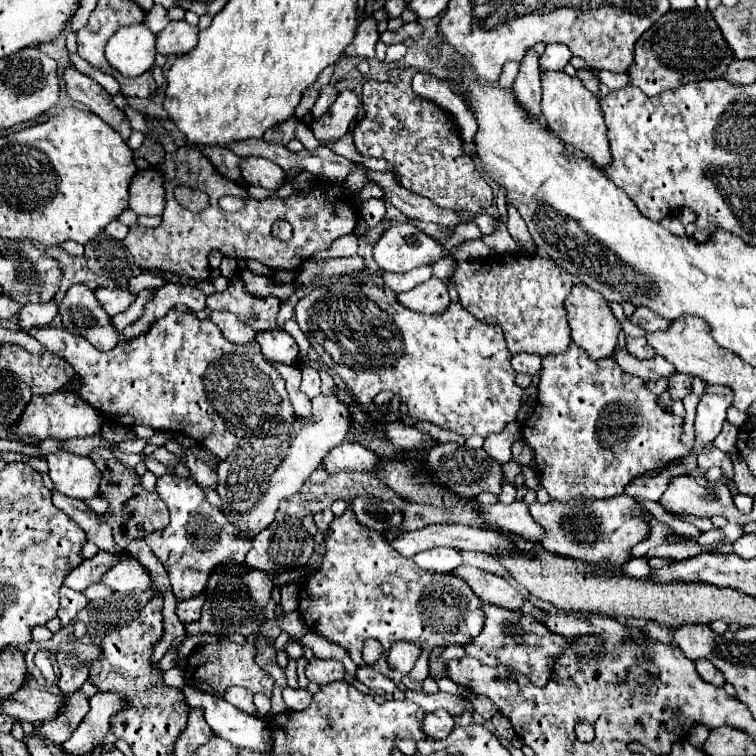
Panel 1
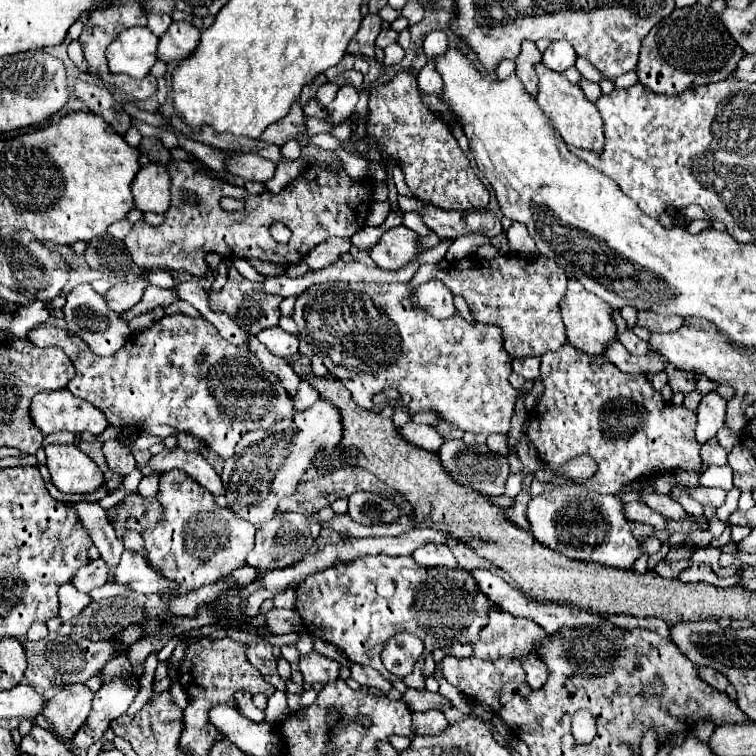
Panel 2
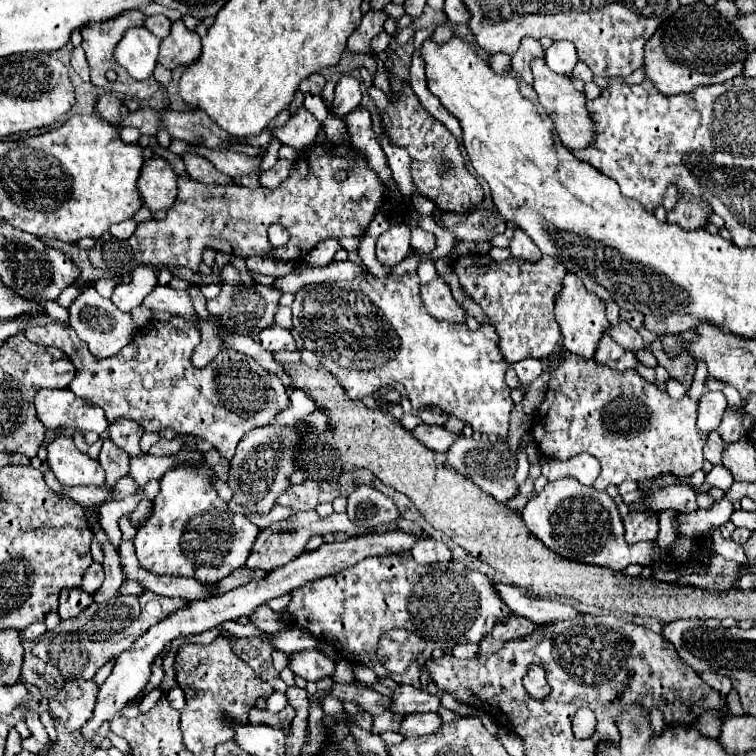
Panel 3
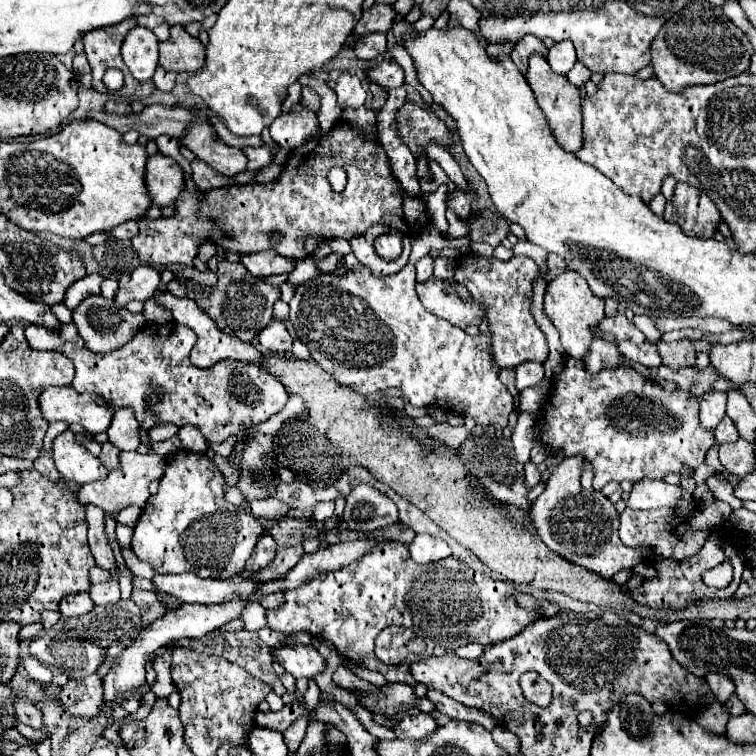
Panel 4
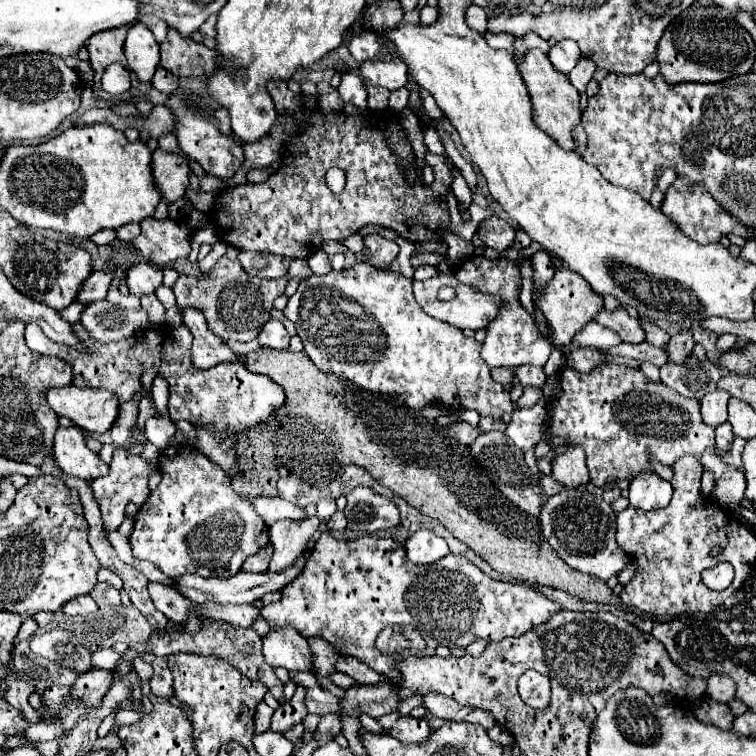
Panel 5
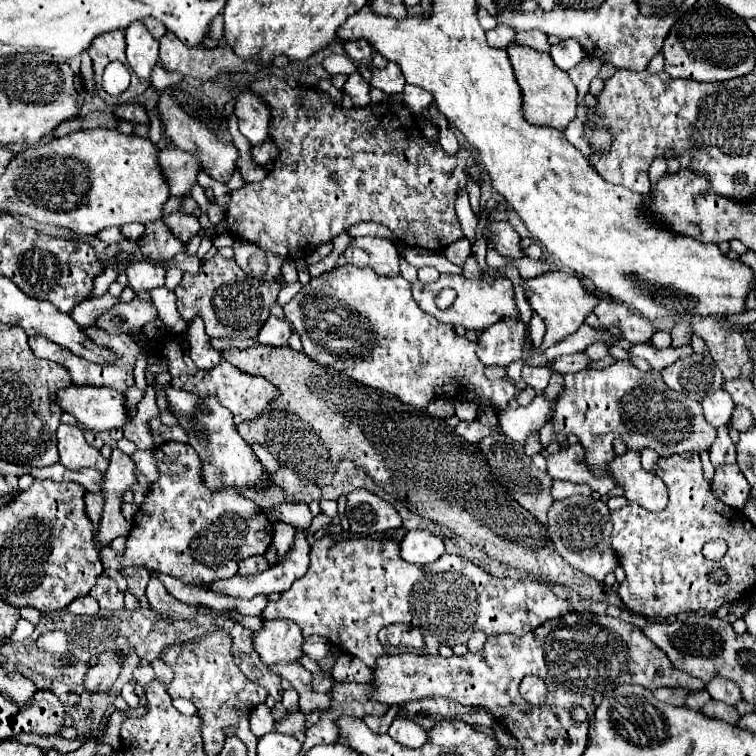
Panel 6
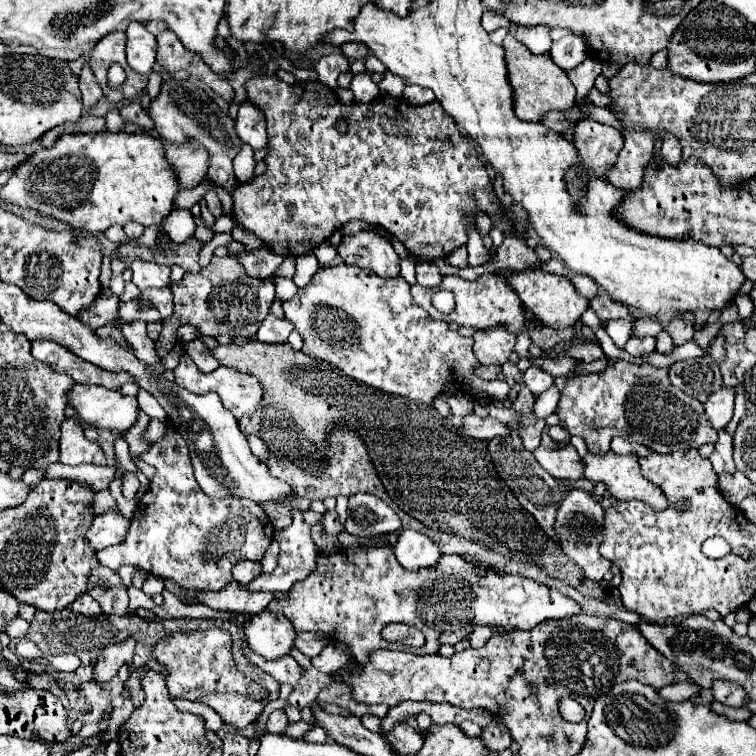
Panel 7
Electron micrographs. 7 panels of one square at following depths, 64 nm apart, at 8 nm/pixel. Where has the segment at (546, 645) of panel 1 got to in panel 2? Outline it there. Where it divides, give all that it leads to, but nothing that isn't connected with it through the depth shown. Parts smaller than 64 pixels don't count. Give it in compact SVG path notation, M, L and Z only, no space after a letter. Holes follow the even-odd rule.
M494 608L494 610L490 610L488 626L482 628L480 640L472 648L474 648L474 656L482 658L482 660L498 660L500 656L512 656L512 658L520 660L524 672L528 674L528 684L532 688L542 688L548 678L548 668L540 656L540 642L546 640L548 636L550 634L544 632L544 628L540 628L536 622L522 620L522 618L516 618L508 612Z

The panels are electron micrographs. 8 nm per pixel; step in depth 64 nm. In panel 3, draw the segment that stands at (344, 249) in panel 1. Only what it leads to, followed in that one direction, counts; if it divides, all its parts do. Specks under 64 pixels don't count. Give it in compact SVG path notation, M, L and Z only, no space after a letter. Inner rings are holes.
M328 238L328 240L322 240L316 248L312 248L312 252L308 252L308 256L304 258L304 262L308 262L312 268L318 268L318 266L328 266L336 252L340 250L340 240L338 238Z

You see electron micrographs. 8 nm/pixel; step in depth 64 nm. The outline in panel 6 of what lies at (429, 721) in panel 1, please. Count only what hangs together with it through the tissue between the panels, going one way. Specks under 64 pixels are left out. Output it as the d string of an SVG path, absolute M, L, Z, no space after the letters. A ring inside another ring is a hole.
M396 718L390 724L388 734L396 742L400 742L402 746L408 746L408 748L420 748L428 738L428 732L420 724L416 724L414 720L410 720L410 718Z

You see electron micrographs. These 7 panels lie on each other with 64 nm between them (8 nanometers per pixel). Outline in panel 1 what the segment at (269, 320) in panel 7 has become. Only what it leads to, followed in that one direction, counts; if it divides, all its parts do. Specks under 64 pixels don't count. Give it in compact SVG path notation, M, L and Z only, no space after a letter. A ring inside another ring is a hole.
M266 330L256 334L256 342L268 362L278 362L296 368L298 364L298 344L286 330Z

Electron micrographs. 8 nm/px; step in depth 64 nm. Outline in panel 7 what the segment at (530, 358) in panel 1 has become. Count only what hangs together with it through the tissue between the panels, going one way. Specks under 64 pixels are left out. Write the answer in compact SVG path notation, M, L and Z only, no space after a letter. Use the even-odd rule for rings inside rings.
M530 366L526 372L524 372L524 382L526 382L526 386L538 396L538 394L542 394L544 390L548 390L550 386L552 386L552 376L548 374L548 372L544 372L544 370L540 370L540 368L536 368L536 366Z

